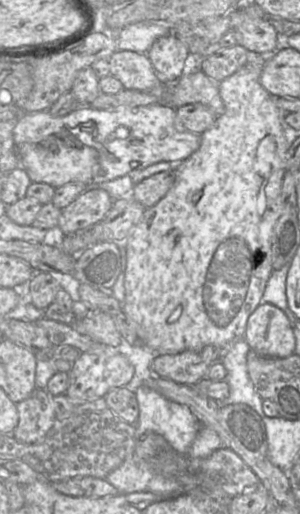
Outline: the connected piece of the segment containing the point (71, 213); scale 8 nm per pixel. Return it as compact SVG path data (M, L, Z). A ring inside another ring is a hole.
M103 189L85 190L62 210L56 233L66 236L99 223L113 203L114 200Z

